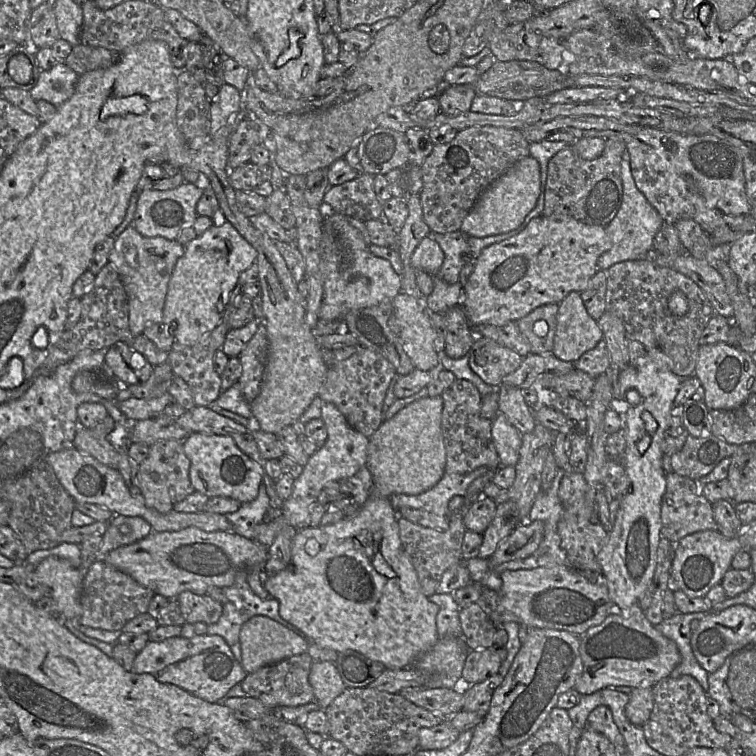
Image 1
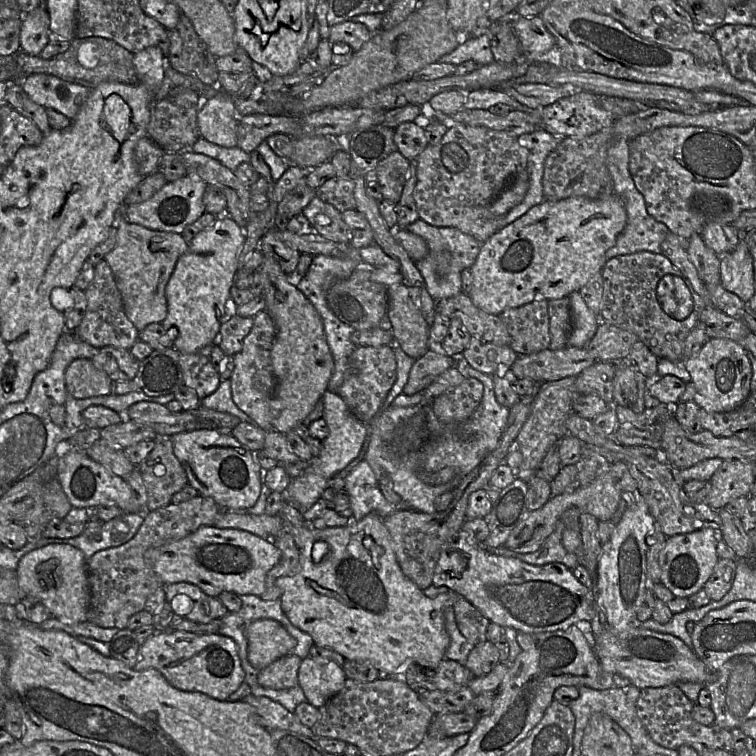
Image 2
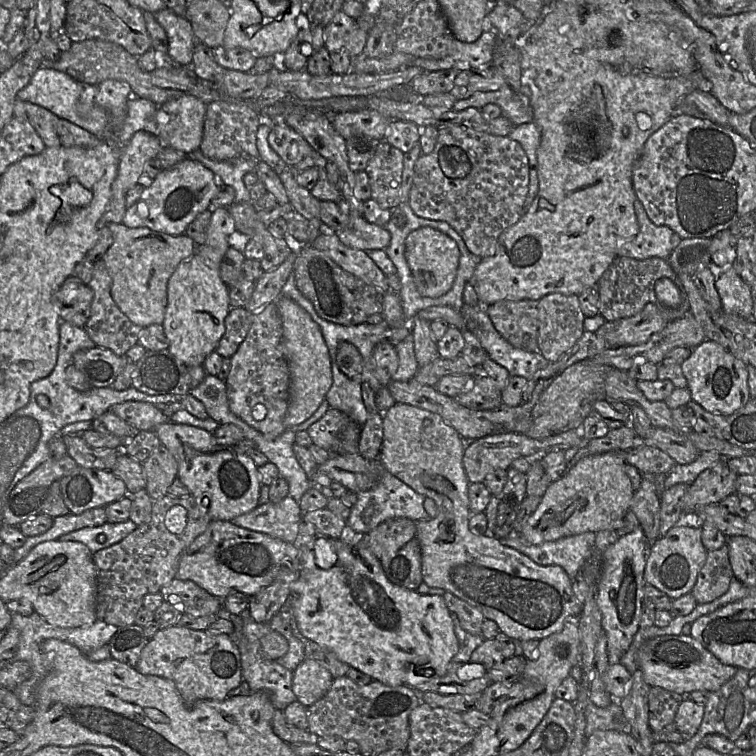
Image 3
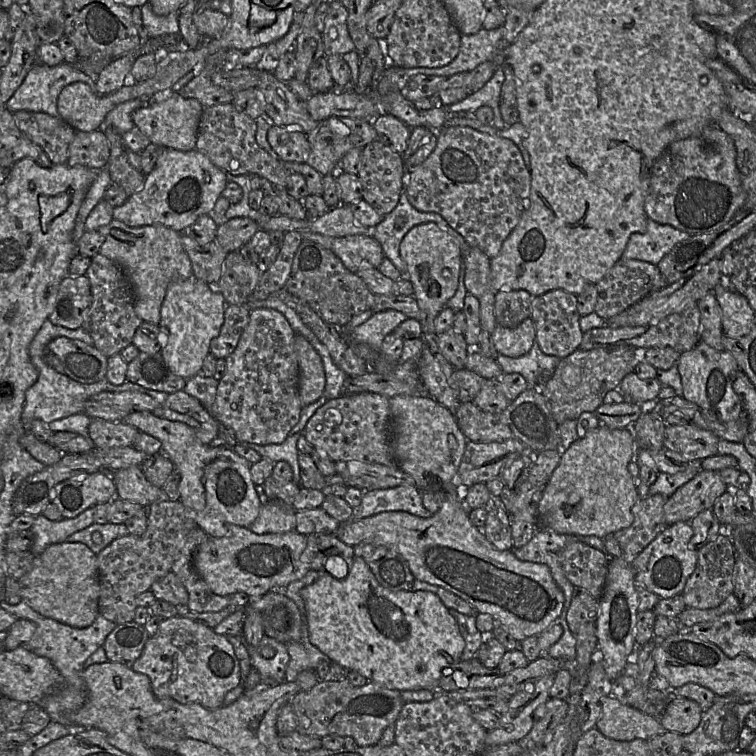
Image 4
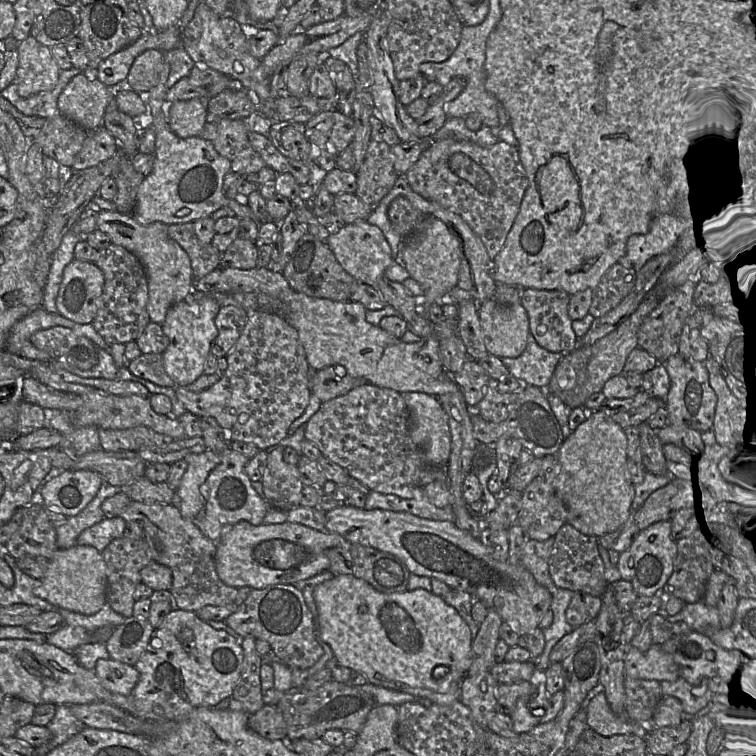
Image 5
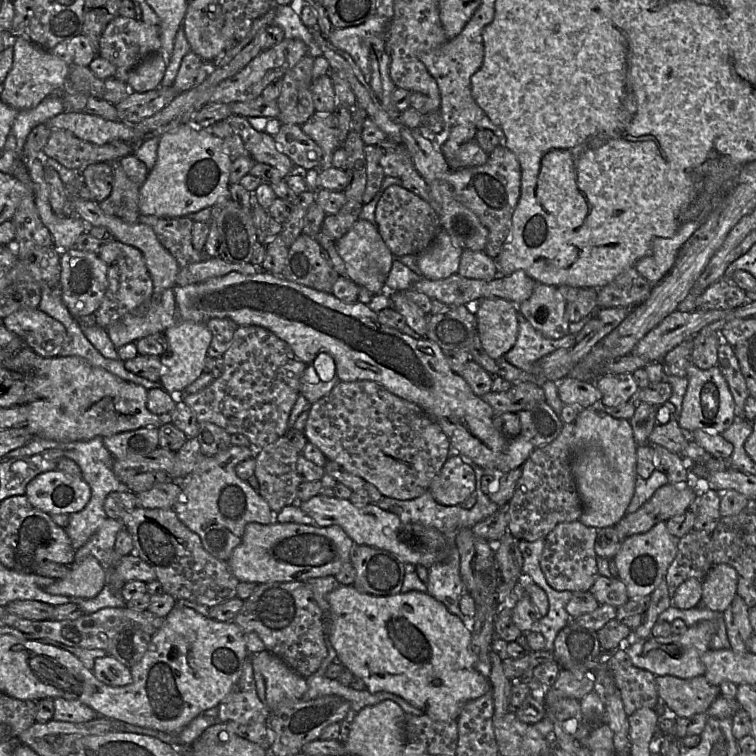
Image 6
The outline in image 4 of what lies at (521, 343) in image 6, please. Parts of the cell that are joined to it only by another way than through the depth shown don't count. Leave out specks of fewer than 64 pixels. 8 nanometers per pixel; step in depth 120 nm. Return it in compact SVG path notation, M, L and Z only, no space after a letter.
M536 338L530 351L521 357L511 358L499 353L496 356L503 373L519 373L532 387L544 385L560 360L557 356L543 353Z

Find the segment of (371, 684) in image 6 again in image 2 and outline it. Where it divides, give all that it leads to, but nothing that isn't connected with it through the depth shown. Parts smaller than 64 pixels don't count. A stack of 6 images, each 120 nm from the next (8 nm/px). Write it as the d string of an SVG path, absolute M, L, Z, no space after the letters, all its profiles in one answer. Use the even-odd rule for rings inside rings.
M291 502L285 503L279 511L279 517L282 519L282 529L292 534L294 542L299 550L299 571L293 575L282 576L276 580L276 585L281 591L281 608L293 626L307 633L313 639L314 645L322 648L331 649L345 659L364 661L372 664L378 669L382 677L400 676L404 667L416 666L423 669L423 673L427 669L436 670L439 663L445 658L445 652L450 644L450 637L445 629L444 612L447 607L452 607L454 603L462 596L456 592L440 594L435 598L427 597L418 586L408 579L402 572L397 557L392 547L392 540L384 519L376 513L370 513L358 521L351 521L344 527L315 529L311 523L308 523L299 509ZM316 542L325 542L328 545L328 552L321 562L314 562L312 559L312 550Z

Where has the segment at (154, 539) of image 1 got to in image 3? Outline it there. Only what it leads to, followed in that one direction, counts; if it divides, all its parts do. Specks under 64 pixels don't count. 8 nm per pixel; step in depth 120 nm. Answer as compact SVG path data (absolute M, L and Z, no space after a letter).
M219 520L211 521L206 530L184 550L175 578L193 581L208 593L223 600L230 594L237 592L248 597L257 594L270 585L282 569L290 569L292 572L300 572L301 570L298 551L292 543L236 526L230 521Z

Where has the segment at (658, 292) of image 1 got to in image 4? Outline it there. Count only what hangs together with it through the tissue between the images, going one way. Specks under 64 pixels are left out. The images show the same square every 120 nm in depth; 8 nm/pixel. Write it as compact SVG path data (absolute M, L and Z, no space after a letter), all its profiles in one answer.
M620 258L596 284L597 303L595 311L600 317L610 319L637 303L650 293L669 285L655 264Z

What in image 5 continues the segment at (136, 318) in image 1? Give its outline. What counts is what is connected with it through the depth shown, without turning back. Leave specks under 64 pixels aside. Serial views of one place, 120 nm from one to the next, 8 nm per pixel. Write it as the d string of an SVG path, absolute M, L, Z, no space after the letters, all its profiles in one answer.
M97 211L97 228L109 236L111 243L124 247L140 260L148 282L150 322L162 325L168 310L192 294L194 277L188 254L169 237L168 225L162 222L141 224L130 213Z

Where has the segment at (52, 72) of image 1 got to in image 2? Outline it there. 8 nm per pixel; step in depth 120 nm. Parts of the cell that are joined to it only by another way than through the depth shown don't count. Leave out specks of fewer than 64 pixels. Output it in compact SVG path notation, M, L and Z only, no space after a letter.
M46 73L30 74L18 80L28 97L46 109L54 109L72 120L91 89Z

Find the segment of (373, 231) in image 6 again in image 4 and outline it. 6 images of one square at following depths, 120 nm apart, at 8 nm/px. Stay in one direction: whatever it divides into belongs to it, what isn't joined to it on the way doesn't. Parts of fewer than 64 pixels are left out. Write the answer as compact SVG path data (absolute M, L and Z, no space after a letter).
M305 231L301 233L301 236L302 240L316 242L332 251L352 273L357 273L360 269L378 269L385 257L380 243L371 235L331 237Z

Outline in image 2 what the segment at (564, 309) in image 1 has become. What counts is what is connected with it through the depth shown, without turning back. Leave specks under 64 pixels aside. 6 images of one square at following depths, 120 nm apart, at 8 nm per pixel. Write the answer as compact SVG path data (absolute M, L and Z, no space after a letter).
M573 291L569 295L572 330L568 337L567 346L587 347L594 337L599 323L597 316L588 308L579 291Z

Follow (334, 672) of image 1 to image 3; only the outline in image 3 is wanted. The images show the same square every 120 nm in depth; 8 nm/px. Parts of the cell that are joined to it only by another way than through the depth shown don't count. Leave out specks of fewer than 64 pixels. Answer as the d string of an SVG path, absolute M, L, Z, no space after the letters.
M306 657L292 671L292 691L296 701L305 707L311 706L328 692L333 680L325 667Z

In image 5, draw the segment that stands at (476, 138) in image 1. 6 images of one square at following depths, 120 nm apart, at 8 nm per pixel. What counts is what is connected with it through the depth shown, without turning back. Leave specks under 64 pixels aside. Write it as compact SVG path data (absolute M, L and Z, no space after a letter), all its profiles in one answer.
M455 138L430 141L405 178L415 193L458 214L481 239L491 260L502 249L529 185L516 147L498 141L484 148Z

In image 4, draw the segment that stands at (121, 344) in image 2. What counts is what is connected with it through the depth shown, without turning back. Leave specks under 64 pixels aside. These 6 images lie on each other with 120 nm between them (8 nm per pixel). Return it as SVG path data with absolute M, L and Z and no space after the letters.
M98 253L91 258L86 275L90 281L93 301L85 324L80 328L90 334L93 345L109 358L132 344L137 329L144 321L135 313L132 286L117 263Z

